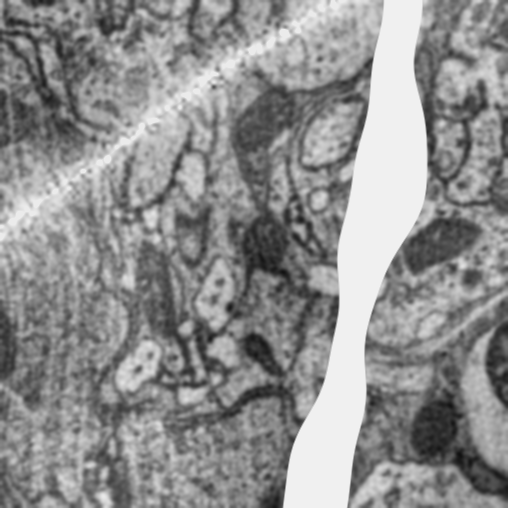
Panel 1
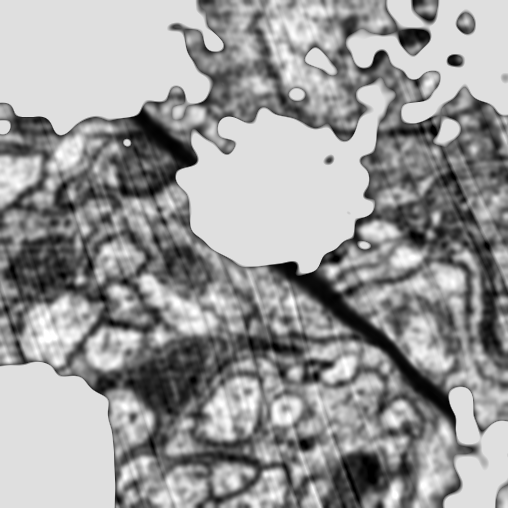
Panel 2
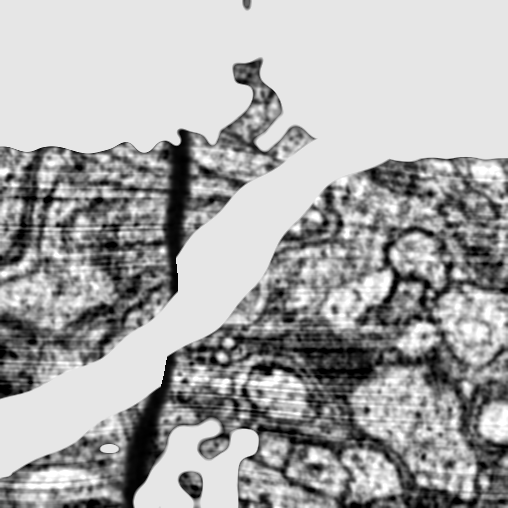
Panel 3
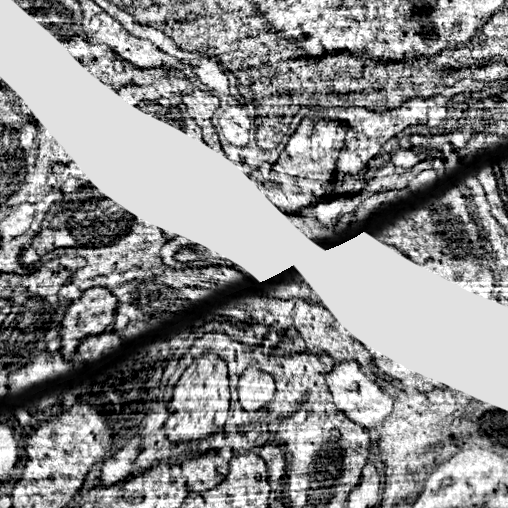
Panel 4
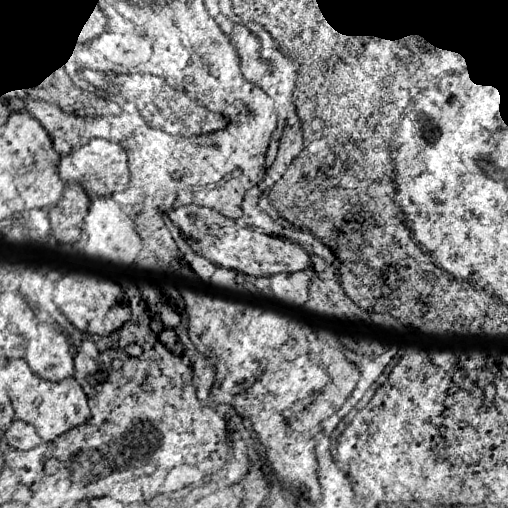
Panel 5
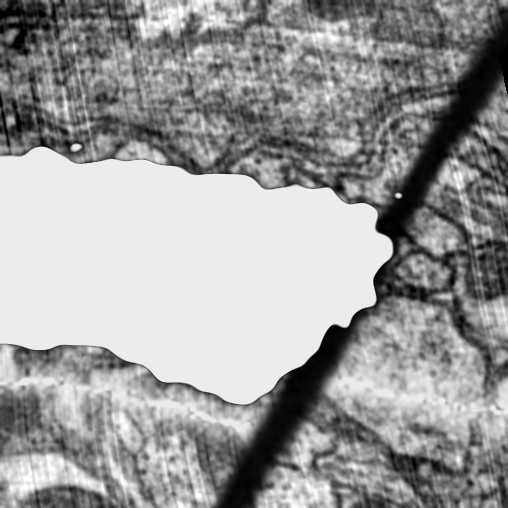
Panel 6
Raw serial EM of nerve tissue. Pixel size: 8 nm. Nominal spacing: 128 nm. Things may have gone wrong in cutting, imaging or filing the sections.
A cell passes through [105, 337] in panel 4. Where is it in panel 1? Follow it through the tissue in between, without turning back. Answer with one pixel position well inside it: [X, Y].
[254, 8]

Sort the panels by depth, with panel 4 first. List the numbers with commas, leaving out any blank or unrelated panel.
4, 2, 3, 5, 6, 1

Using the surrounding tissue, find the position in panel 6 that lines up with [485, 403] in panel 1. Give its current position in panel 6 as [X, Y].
[33, 475]

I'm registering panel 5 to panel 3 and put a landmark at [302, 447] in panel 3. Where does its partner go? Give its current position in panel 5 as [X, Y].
[37, 321]

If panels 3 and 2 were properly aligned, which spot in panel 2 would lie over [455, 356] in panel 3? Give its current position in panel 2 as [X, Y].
[64, 367]

